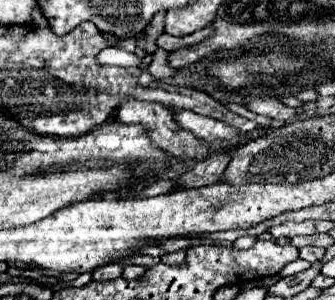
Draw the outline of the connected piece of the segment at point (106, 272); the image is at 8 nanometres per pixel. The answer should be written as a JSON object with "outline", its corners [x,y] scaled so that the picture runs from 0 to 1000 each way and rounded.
{"outline":[[[328,877],[328,883],[304,883],[299,897],[275,903],[275,930],[287,937],[316,937],[316,930],[346,930],[364,917],[364,883],[352,877]]]}

